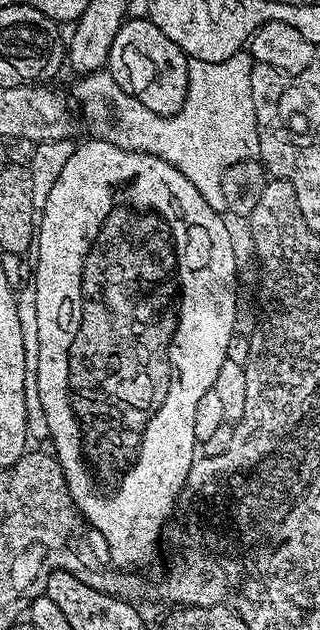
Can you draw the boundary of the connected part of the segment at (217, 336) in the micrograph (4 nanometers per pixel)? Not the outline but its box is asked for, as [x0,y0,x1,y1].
[32,137,238,569]

